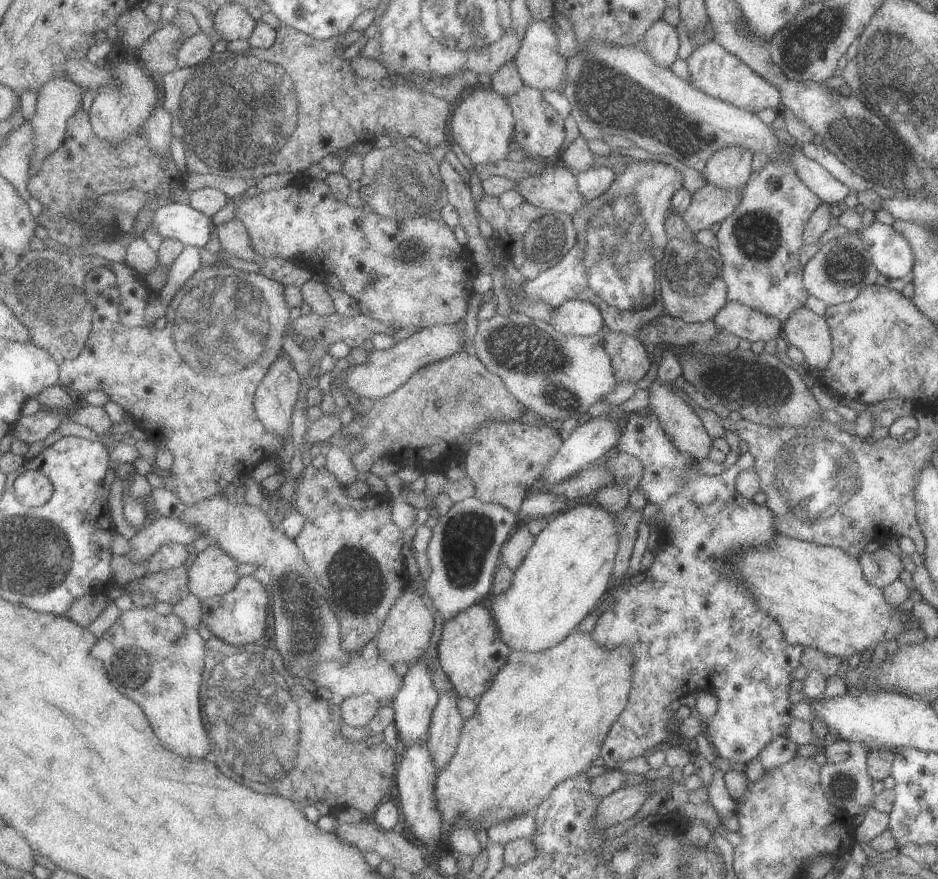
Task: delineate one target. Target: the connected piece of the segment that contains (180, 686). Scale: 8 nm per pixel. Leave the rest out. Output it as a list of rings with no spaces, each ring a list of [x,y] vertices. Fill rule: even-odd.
[[[133,606],[122,611],[92,652],[99,660],[111,664],[107,664],[107,672],[111,672],[111,680],[115,680],[119,692],[143,706],[157,736],[171,752],[187,758],[205,758],[211,754],[201,700],[207,647],[197,628],[185,626],[174,612],[163,615],[153,608]]]

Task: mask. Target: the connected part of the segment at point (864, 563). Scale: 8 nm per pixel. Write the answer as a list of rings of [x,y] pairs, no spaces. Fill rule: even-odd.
[[[880,545],[873,552],[861,551],[856,559],[862,568],[865,580],[880,589],[891,584],[898,578],[899,572],[905,569],[900,558],[889,552],[884,545]]]

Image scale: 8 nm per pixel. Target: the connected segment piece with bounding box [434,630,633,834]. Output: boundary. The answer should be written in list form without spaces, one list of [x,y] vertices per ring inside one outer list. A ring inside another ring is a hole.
[[[575,630],[567,635],[559,644],[551,646],[545,650],[529,653],[526,651],[513,650],[507,655],[505,664],[496,672],[491,686],[477,698],[477,704],[473,716],[464,720],[459,738],[457,741],[457,750],[451,757],[450,763],[437,774],[434,784],[434,797],[438,801],[439,812],[443,815],[444,834],[449,827],[454,827],[455,823],[462,822],[467,819],[473,826],[481,826],[484,829],[488,825],[499,824],[503,820],[509,820],[513,816],[521,814],[530,814],[535,810],[536,806],[545,798],[558,782],[571,778],[586,771],[594,759],[600,756],[600,746],[605,735],[609,732],[611,725],[617,720],[617,716],[627,705],[627,696],[631,690],[631,664],[633,658],[629,654],[629,648],[611,647],[611,650],[599,648],[595,642],[591,640],[588,632]]]

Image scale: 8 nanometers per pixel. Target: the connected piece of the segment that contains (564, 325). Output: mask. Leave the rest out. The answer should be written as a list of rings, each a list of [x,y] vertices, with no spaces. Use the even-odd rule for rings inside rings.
[[[565,301],[553,309],[551,324],[563,336],[593,336],[601,327],[603,320],[599,310],[586,301]]]

